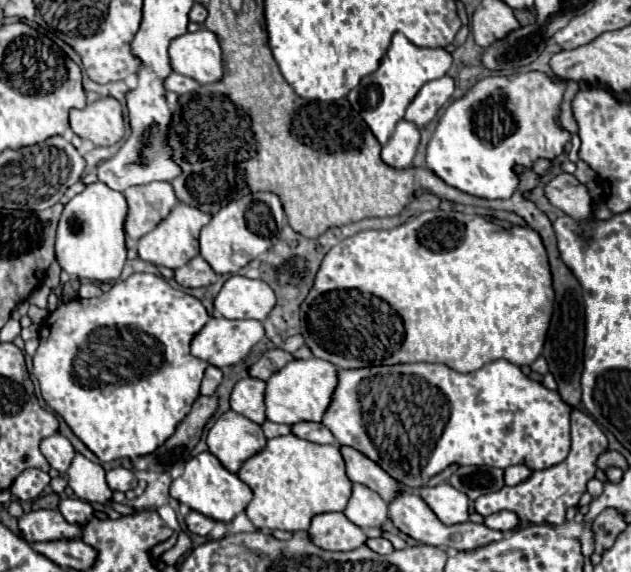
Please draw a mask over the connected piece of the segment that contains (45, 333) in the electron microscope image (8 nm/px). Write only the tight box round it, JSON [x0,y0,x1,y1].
[33,274,209,462]

